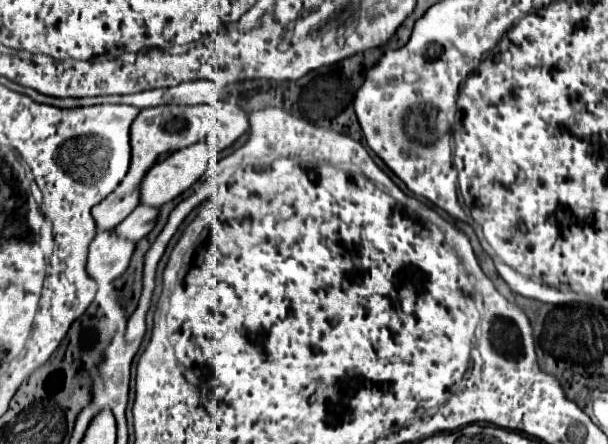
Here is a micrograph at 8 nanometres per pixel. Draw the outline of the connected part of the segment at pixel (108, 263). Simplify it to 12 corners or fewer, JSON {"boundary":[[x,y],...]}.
{"boundary":[[98,231],[86,271],[101,285],[126,271],[134,245]]}

